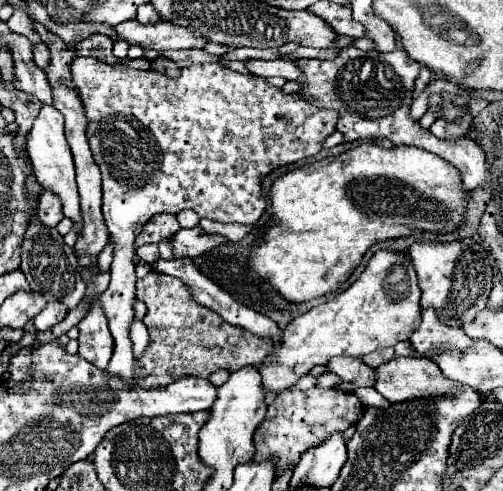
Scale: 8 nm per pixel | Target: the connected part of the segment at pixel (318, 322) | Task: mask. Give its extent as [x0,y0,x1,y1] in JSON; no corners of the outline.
[257,250,421,392]

